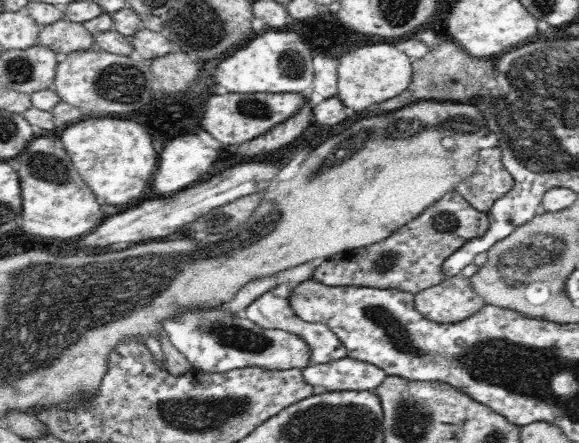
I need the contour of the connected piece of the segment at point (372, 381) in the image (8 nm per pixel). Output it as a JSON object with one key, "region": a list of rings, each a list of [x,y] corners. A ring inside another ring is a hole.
{"region":[[[348,356],[342,359],[331,361],[323,365],[311,364],[302,369],[304,380],[308,384],[317,387],[319,393],[332,391],[374,391],[387,376],[386,372],[376,365],[352,359]]]}

